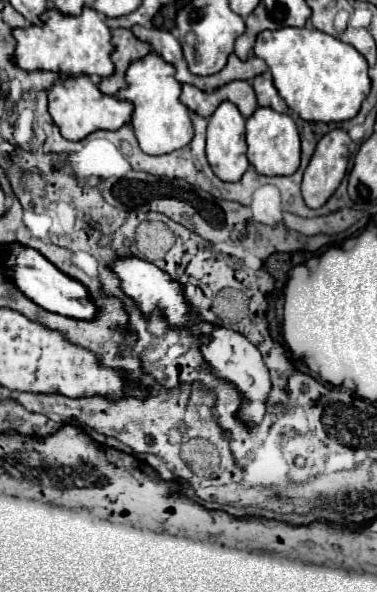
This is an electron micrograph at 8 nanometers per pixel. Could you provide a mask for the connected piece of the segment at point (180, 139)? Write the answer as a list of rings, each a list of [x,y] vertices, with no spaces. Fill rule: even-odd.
[[[150,51],[146,57],[134,61],[126,71],[128,87],[118,91],[120,99],[134,103],[132,127],[140,149],[148,155],[164,155],[176,149],[182,149],[194,137],[190,111],[180,103],[180,83],[174,79],[174,67],[166,63],[158,53]]]

